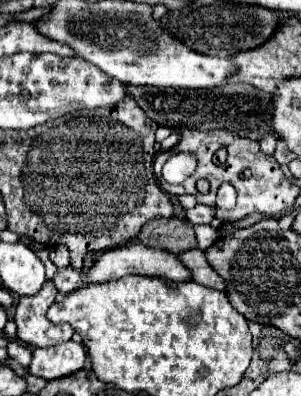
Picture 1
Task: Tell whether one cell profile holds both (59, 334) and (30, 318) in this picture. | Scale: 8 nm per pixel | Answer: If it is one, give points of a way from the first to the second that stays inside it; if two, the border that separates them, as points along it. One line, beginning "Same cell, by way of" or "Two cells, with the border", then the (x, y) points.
Same cell, by way of (56, 337), (48, 341)

